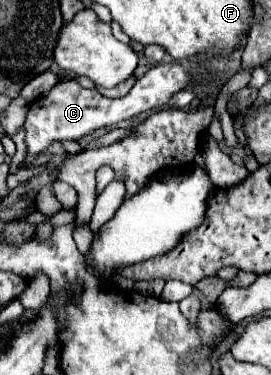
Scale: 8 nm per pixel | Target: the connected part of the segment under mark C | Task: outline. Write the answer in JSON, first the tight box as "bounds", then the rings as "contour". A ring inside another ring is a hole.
{"bounds":[25,64,191,164],"contour":[[[161,64],[145,72],[143,78],[135,82],[131,92],[123,98],[107,98],[99,94],[97,90],[87,90],[75,80],[57,82],[45,96],[33,100],[27,120],[25,120],[25,144],[27,154],[25,162],[29,164],[35,156],[43,154],[53,142],[65,142],[65,140],[81,140],[87,134],[93,134],[99,128],[113,126],[121,120],[129,120],[141,112],[165,106],[171,98],[171,94],[185,90],[191,82],[191,76],[179,66],[179,64]]]}

